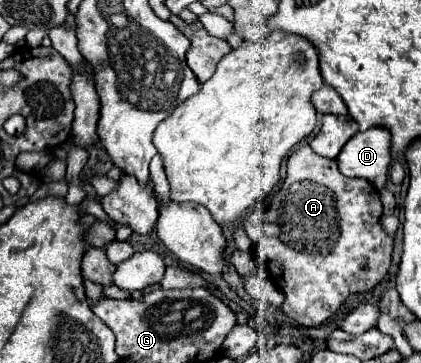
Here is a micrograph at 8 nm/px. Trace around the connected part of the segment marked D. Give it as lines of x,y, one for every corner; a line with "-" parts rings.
378,126
368,128
366,132
356,132
354,140
342,148
336,160
344,176
366,178
382,190
388,182
388,170
392,166
390,132

